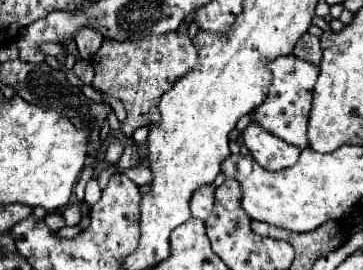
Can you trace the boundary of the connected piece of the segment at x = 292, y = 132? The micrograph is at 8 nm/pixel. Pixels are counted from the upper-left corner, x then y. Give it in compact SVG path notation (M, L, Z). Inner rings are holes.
M283 55L267 63L267 69L273 73L273 81L271 81L265 101L255 109L253 121L261 123L267 131L271 131L273 135L279 135L287 143L305 149L307 147L305 133L307 133L307 121L309 121L309 111L311 111L311 91L317 81L319 67L295 55Z

